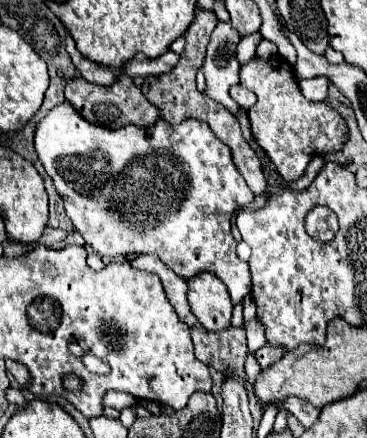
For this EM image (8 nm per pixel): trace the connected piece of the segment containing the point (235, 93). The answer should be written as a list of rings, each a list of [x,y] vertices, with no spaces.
[[[234,85],[234,87],[230,89],[230,97],[232,97],[240,107],[244,107],[244,109],[248,109],[248,107],[252,107],[252,105],[256,103],[256,95],[254,95],[252,91],[244,89],[242,85]]]

